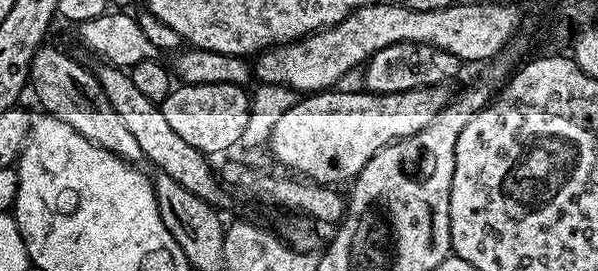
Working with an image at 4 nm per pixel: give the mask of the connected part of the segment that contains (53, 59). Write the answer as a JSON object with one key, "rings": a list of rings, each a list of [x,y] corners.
{"rings":[[[48,46],[36,48],[28,70],[30,91],[36,94],[37,101],[44,106],[41,108],[47,114],[58,117],[58,121],[66,121],[66,125],[82,133],[86,141],[114,153],[124,162],[143,164],[145,158],[142,149],[138,149],[138,140],[126,130],[126,124],[118,118],[118,113],[114,113],[114,105],[110,105],[106,93],[102,93],[102,85],[96,80],[95,74],[58,48]]]}

